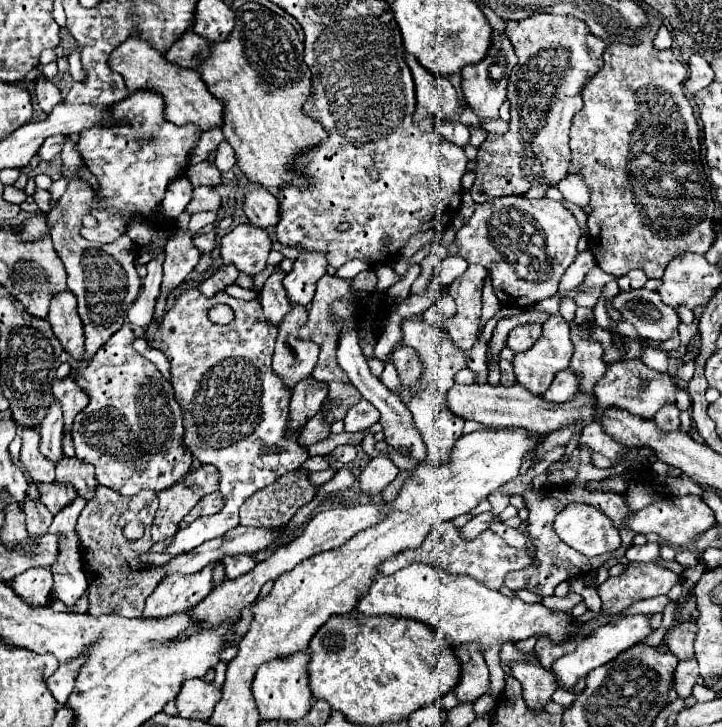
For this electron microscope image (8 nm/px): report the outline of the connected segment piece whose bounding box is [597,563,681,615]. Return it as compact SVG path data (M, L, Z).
M631 563L619 577L609 577L597 589L601 609L607 615L617 615L635 601L669 593L679 581L679 575L657 563Z

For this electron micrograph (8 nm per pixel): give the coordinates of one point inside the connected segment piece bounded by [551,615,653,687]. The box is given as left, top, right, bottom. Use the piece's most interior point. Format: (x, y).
(609, 640)

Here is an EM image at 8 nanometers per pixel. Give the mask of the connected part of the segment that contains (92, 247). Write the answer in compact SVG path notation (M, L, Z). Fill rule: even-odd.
M65 137L65 145L59 157L61 157L61 173L67 180L67 191L59 199L57 207L47 213L47 225L49 235L53 239L53 247L67 269L67 289L77 297L79 303L77 311L85 327L85 361L89 361L99 351L99 347L103 347L103 343L125 323L127 309L139 295L141 277L137 275L137 269L133 265L137 247L131 243L127 235L119 237L111 245L91 243L79 235L81 217L89 213L93 203L93 189L87 181L77 176L77 171L84 160L76 149L77 144L69 137Z

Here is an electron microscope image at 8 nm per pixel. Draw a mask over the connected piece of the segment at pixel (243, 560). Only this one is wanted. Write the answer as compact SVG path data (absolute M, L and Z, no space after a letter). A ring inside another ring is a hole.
M241 553L239 557L223 557L221 563L225 565L225 575L229 579L235 579L235 577L241 577L241 575L249 573L255 567L257 561L249 553Z

